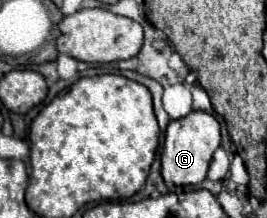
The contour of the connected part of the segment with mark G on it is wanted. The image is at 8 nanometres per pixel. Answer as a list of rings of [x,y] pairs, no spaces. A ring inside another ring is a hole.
[[[192,111],[182,119],[170,121],[162,147],[161,175],[171,191],[174,186],[198,185],[208,173],[212,153],[220,147],[220,123],[206,111]]]

